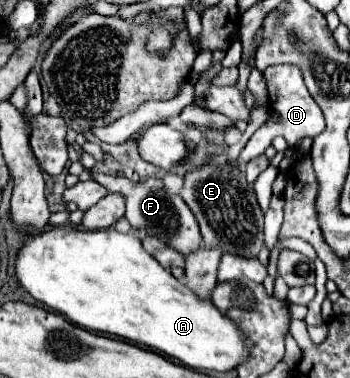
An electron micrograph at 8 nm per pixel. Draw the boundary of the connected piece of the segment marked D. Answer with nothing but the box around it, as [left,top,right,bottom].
[238,65,323,163]

